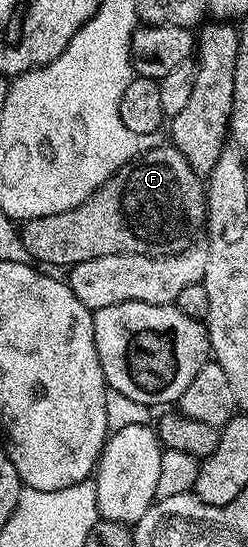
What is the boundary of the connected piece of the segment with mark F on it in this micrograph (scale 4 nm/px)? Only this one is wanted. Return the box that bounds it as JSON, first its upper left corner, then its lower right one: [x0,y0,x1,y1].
[19,143,207,267]

